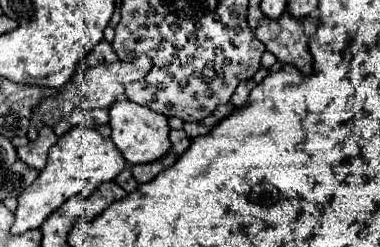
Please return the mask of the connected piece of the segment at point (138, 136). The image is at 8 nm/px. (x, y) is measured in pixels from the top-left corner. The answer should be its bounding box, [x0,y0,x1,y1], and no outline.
[109,100,171,164]

